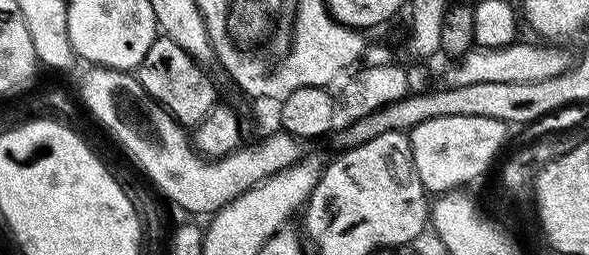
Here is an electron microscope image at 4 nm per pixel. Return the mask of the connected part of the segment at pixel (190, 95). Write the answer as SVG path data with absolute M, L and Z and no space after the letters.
M158 37L153 40L147 57L135 69L137 80L157 103L160 103L178 123L186 128L196 128L207 117L207 113L218 102L217 91L209 80L204 66L191 58L175 41Z

